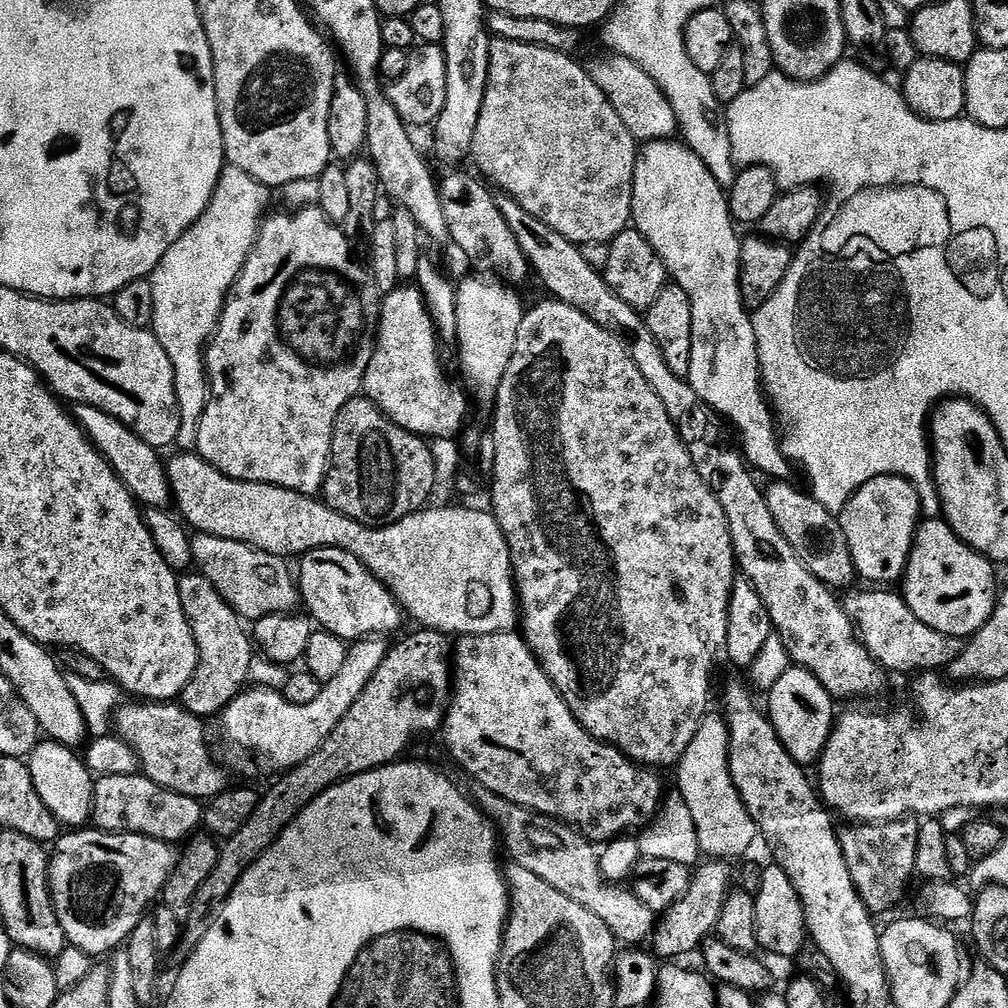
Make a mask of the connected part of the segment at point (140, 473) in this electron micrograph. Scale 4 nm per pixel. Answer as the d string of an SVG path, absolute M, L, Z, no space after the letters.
M77 404L74 408L74 419L101 456L107 460L108 465L115 470L117 478L145 509L169 507L172 488L168 485L165 461L156 457L159 456L157 449L151 448L146 441L135 436L121 420L114 418L109 412L103 412L101 408Z

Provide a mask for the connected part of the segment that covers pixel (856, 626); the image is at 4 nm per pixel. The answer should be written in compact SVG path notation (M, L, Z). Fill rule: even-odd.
M899 591L856 592L843 597L844 613L852 622L855 635L865 650L889 673L912 672L923 674L929 670L944 670L958 658L965 641L958 636L947 636L914 618L914 610L904 601Z

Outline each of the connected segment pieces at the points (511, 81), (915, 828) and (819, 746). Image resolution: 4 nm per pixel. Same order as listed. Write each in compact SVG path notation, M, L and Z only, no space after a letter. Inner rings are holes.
M493 39L490 46L490 70L488 71L486 98L482 102L482 114L478 118L478 130L474 134L470 160L476 163L477 170L475 171L489 185L497 184L501 188L499 191L503 195L512 197L514 202L518 202L518 206L522 206L526 214L534 214L538 222L546 222L550 230L558 230L558 234L562 234L562 238L566 238L571 244L582 245L590 242L608 244L620 231L629 227L632 218L632 183L638 155L638 141L632 137L630 130L626 130L626 122L618 118L618 110L610 106L606 94L602 94L600 87L592 80L587 67L572 59L576 58L567 52L555 52L542 46L530 46L526 42Z
M915 819L892 820L888 824L862 824L848 826L839 833L842 854L846 858L846 866L850 870L850 878L856 887L856 893L868 907L869 912L879 914L888 912L904 896L908 883L916 876L916 850L920 824Z
M788 667L767 693L766 715L771 720L782 746L802 766L815 765L828 744L834 727L834 698L805 668Z

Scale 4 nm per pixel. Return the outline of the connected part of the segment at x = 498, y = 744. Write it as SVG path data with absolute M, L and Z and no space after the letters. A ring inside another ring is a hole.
M515 631L495 632L481 636L461 636L455 641L454 679L450 689L450 703L442 717L443 736L449 754L477 780L475 783L479 787L490 790L510 802L521 804L531 812L541 812L543 816L550 816L554 820L562 820L565 824L571 824L576 831L581 832L593 842L607 842L618 836L626 836L643 829L656 819L656 813L662 807L660 780L652 773L655 771L651 767L637 764L635 760L629 760L613 744L603 744L601 740L595 740L578 722L578 718L574 718L570 706L566 706L566 702L554 686L554 682L550 682L550 678L544 672L544 667L536 661L536 655L528 649L528 643L524 641L523 635L517 634Z

